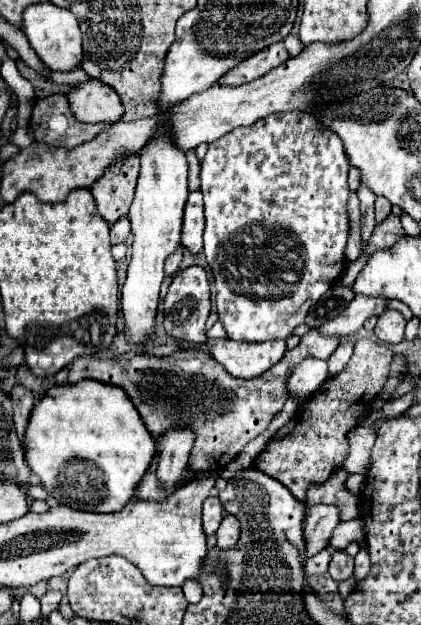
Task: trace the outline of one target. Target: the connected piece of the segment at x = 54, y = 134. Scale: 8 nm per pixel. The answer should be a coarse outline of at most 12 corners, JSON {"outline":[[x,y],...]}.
{"outline":[[62,94],[36,100],[34,140],[74,148],[112,124],[78,122]]}

